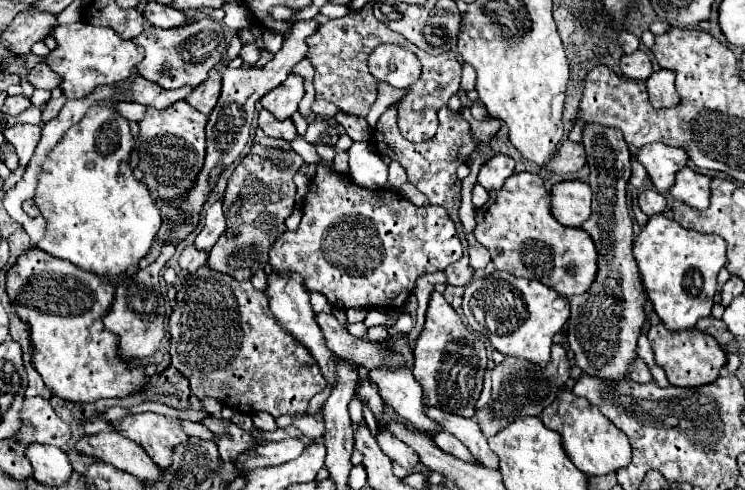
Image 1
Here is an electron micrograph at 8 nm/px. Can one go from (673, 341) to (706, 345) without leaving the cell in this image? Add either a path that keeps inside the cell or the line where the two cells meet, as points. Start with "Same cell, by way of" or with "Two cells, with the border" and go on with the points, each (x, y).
Same cell, by way of (696, 339)

